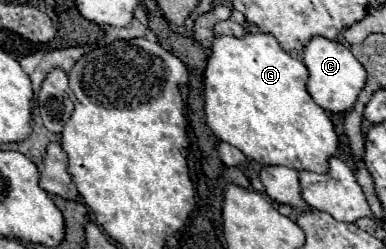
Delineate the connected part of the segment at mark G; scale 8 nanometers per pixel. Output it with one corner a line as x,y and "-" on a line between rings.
248,34
244,38
234,38
234,36
220,36
214,40
214,46
212,46
212,56
208,58
208,66
206,66
206,74
204,74
204,100
206,100
206,122
210,126
210,130
222,140
222,142
228,142
232,146
236,146
238,150
242,150
248,158
264,164
264,166
288,166
288,168
294,168
294,170
310,170
310,172
328,172
328,160
336,154
336,148
338,148
338,134
334,130
334,124
330,120
330,114
320,108
312,96
308,94
306,90
306,80
308,80
308,68
304,66
304,62
296,60
294,56
290,56
288,52
284,52
280,48
280,44
276,42
276,38
272,34

